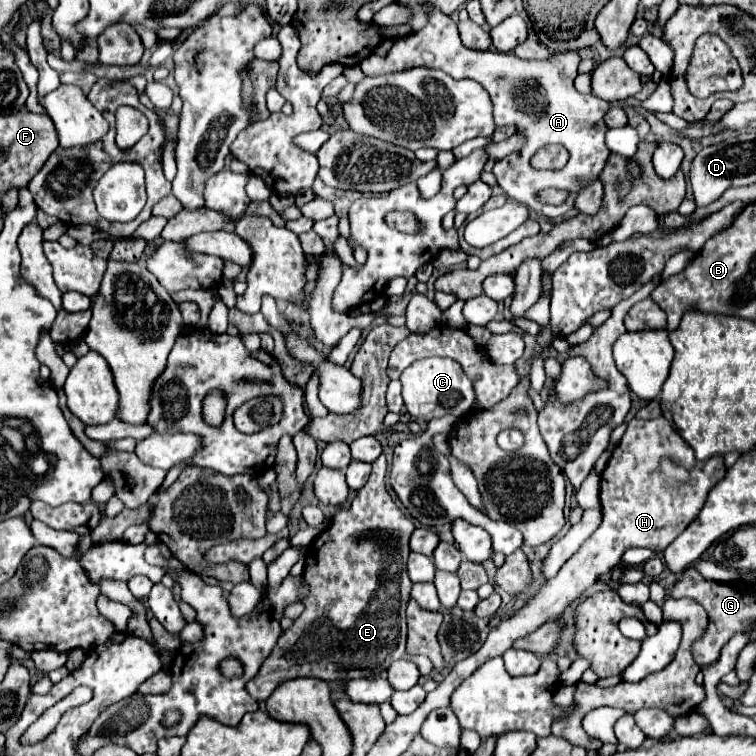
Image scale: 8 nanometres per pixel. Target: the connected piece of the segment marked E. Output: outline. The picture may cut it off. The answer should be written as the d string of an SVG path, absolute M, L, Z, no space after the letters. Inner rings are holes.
M381 455L375 463L371 463L371 475L369 475L369 481L363 485L363 489L357 491L357 495L353 497L351 501L351 507L349 511L337 511L331 519L331 525L327 525L325 531L321 531L313 543L307 547L305 551L305 569L303 569L303 579L305 579L305 585L307 585L307 595L301 599L303 603L303 613L293 619L293 625L289 629L285 629L281 633L281 637L277 639L277 645L273 647L273 651L269 653L269 657L263 661L259 673L253 677L253 691L251 697L255 697L257 701L267 701L269 693L283 681L289 681L293 677L317 677L317 679L323 679L323 681L335 681L335 679L361 679L361 677L375 677L383 671L387 671L387 667L391 665L391 661L397 661L397 659L403 659L405 657L405 637L407 637L407 623L405 623L405 607L407 607L407 601L409 601L409 591L411 591L411 581L407 577L407 557L409 557L409 537L415 529L413 521L399 509L397 501L391 497L391 493L387 491L385 487L385 473L387 473L387 461L385 461L385 455ZM359 533L387 533L387 535L395 535L395 541L389 541L387 545L383 545L381 541L371 541L371 539L359 539Z

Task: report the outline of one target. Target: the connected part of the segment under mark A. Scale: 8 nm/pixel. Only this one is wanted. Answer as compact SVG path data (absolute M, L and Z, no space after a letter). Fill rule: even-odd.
M431 13L425 29L397 39L387 57L375 57L375 53L372 53L363 59L361 69L365 75L377 77L379 73L395 73L423 65L427 69L441 69L455 79L475 79L481 83L483 89L491 95L497 127L517 125L517 131L527 135L527 145L519 151L519 155L509 155L493 167L499 187L517 203L527 205L531 211L537 211L545 217L561 217L573 209L579 185L587 185L587 181L599 179L599 173L609 157L609 149L605 145L607 125L603 125L603 113L609 109L609 105L607 101L595 95L583 95L573 87L579 63L581 57L577 53L559 53L545 61L521 61L513 53L507 55L499 51L467 53L459 39L457 23L443 13ZM551 143L559 143L569 149L569 163L563 167L563 171L533 169L531 157L541 147ZM551 187L565 189L569 193L563 205L555 207L539 201L539 191Z

